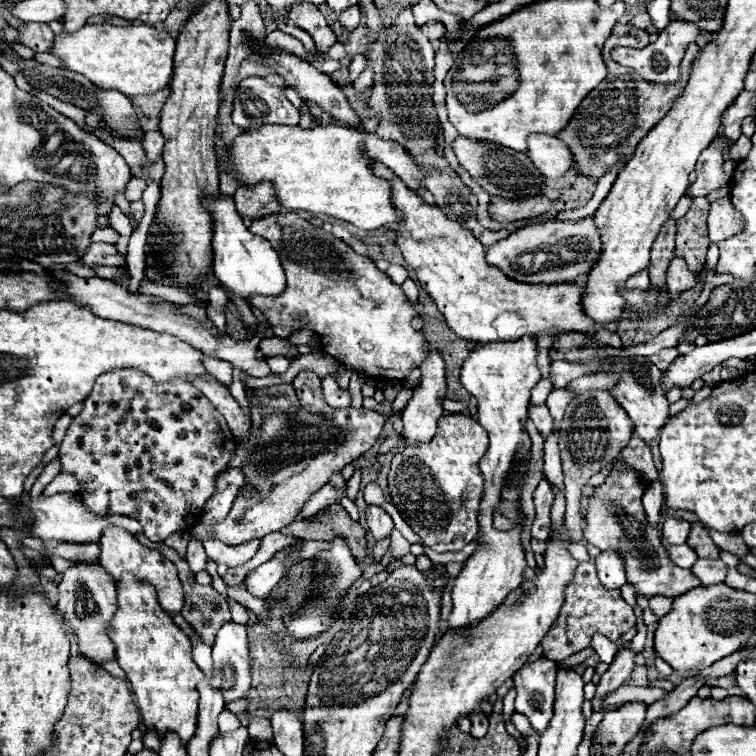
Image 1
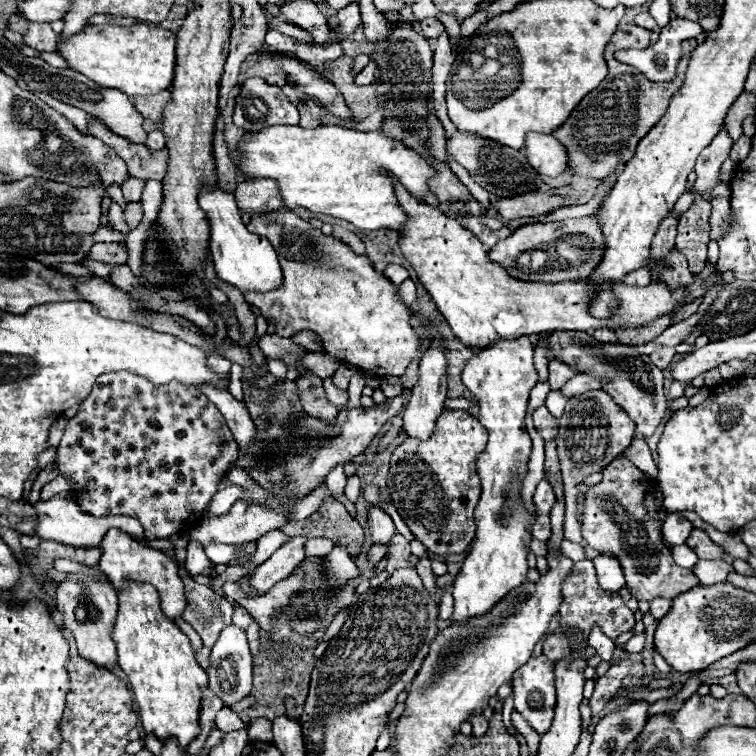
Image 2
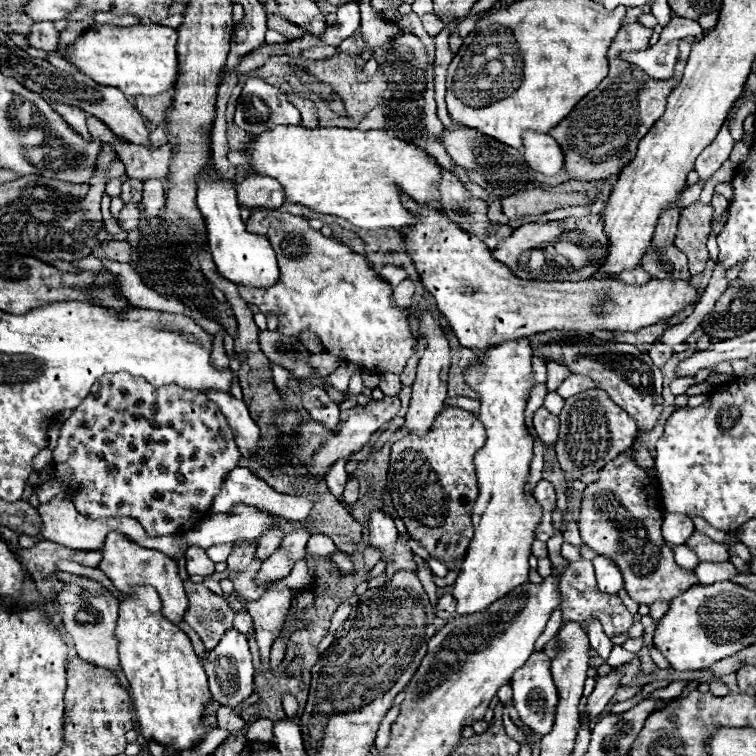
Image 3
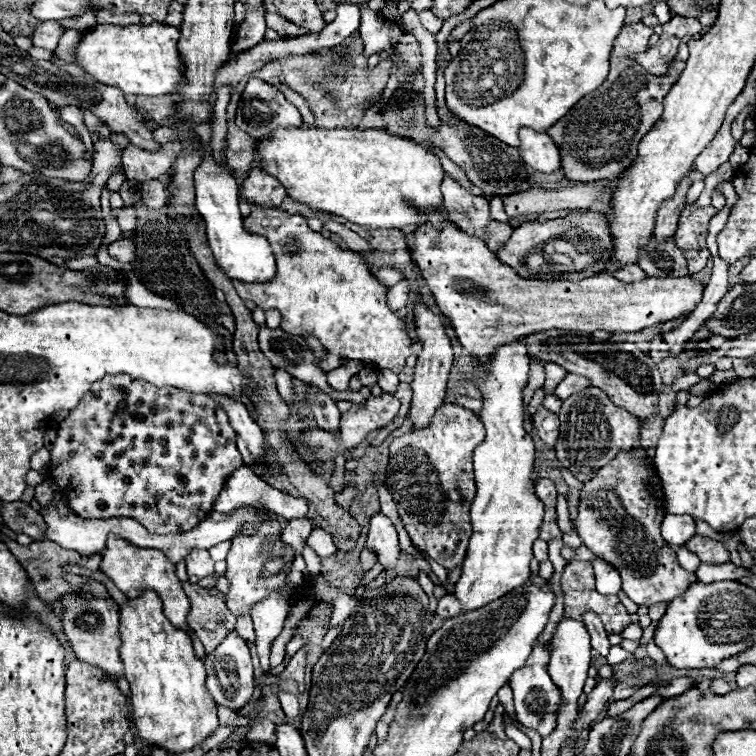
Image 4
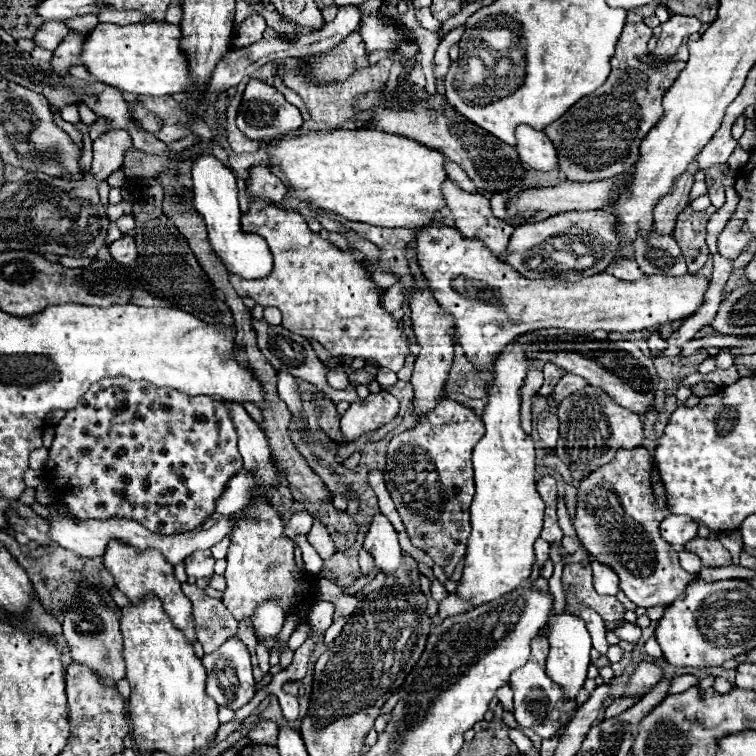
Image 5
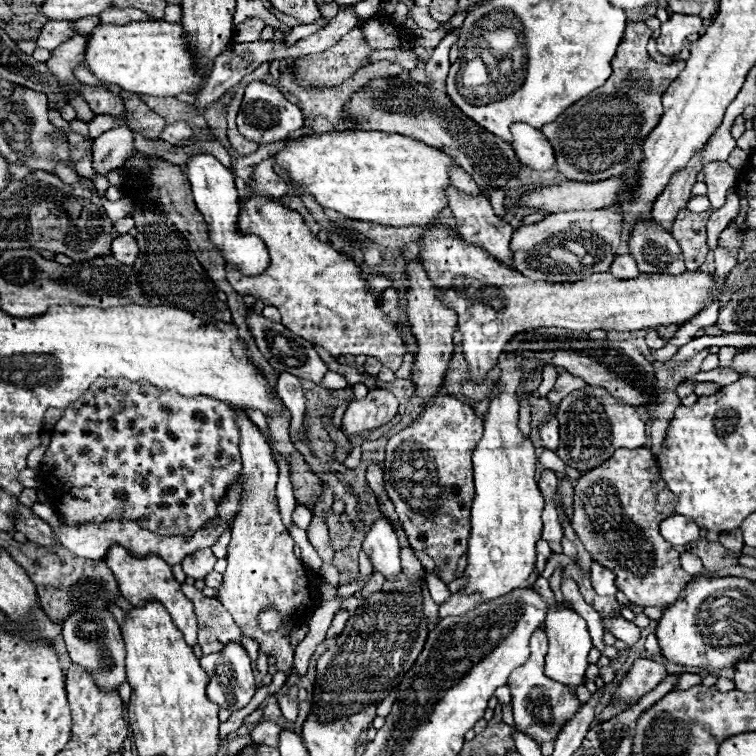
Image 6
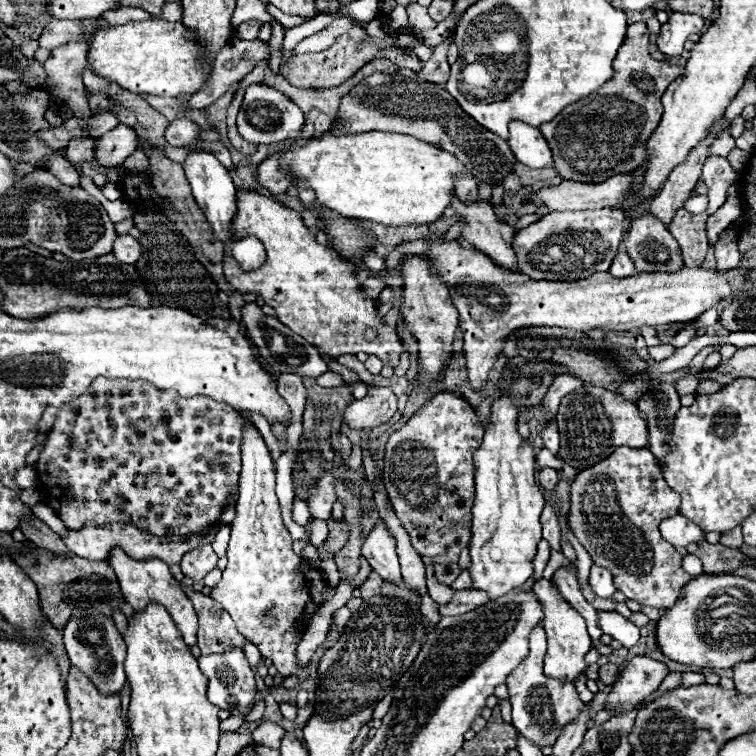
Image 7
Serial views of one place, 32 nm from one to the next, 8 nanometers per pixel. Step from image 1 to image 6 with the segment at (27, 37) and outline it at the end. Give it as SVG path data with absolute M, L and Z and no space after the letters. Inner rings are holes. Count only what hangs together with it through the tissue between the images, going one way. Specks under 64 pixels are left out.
M48 20L36 42L38 42L40 48L54 50L62 42L70 40L76 34L78 34L78 28L74 28L74 22L52 22L52 20Z

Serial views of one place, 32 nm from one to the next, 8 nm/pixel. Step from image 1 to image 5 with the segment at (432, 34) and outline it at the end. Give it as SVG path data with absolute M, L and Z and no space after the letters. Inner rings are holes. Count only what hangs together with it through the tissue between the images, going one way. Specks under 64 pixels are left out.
M429 8L415 9L415 16L420 25L429 31L437 32L442 27L443 23L432 16Z

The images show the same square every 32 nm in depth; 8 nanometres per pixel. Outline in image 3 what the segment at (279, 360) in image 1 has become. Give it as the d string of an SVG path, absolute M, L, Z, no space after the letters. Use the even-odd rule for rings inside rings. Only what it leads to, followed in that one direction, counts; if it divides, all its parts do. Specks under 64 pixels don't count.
M276 364L271 365L271 370L274 383L277 389L280 390L280 394L286 394L286 390L288 390L288 382L290 382L290 374L288 374L288 370Z

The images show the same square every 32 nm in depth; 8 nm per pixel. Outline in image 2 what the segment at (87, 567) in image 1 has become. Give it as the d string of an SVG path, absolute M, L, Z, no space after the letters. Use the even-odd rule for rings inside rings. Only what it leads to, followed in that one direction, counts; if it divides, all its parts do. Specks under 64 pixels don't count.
M82 572L68 574L68 580L62 582L60 588L56 590L56 608L58 612L62 612L62 622L72 632L78 654L82 658L86 658L96 666L118 664L116 642L112 640L112 628L118 614L118 598L116 598L116 590L110 584ZM76 580L84 580L84 582L76 582Z

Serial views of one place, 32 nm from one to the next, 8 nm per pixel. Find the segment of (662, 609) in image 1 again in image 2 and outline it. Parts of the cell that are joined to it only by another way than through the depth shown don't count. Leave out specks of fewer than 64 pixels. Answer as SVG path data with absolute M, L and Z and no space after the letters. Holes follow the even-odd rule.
M656 598L656 600L652 600L652 602L650 602L650 614L652 614L656 620L660 620L660 618L670 610L670 602L672 602L672 600L668 600L668 598Z

